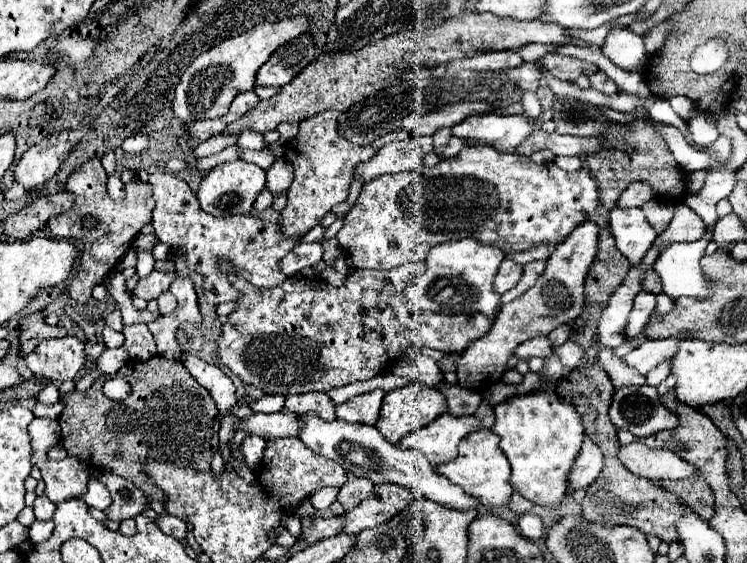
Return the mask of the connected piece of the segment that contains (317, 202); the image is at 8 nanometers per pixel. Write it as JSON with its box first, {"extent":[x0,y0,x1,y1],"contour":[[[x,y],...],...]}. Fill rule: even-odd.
{"extent":[279,111,409,237],"contour":[[[323,111],[323,113],[317,113],[305,121],[301,121],[299,133],[285,145],[285,159],[295,167],[295,179],[287,191],[289,201],[287,201],[287,207],[281,211],[281,223],[279,223],[281,233],[285,237],[305,235],[311,227],[315,227],[323,219],[325,213],[331,211],[333,205],[345,201],[347,193],[349,193],[353,169],[359,163],[375,157],[377,151],[385,143],[401,141],[401,139],[409,137],[409,133],[405,133],[405,131],[387,133],[387,135],[379,137],[377,141],[373,141],[371,145],[359,147],[337,135],[337,131],[335,131],[337,117],[339,117],[337,111]]]}

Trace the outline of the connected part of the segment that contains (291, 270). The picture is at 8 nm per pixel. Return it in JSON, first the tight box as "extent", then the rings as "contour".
{"extent":[279,243,323,277],"contour":[[[297,243],[281,261],[279,261],[279,269],[281,273],[285,273],[287,277],[299,275],[301,269],[305,267],[313,267],[315,263],[319,263],[323,257],[323,247],[321,243]]]}

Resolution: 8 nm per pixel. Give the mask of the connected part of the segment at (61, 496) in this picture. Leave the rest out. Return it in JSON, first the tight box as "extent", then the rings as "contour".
{"extent":[39,457,87,503],"contour":[[[77,457],[63,461],[43,459],[39,461],[39,471],[45,481],[45,495],[53,503],[77,499],[87,493],[85,461]]]}

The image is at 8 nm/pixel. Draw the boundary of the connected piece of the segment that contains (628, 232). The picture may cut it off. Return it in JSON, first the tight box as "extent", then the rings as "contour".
{"extent":[609,205,657,265],"contour":[[[615,205],[609,211],[609,227],[617,241],[617,249],[631,265],[637,265],[637,261],[645,257],[649,245],[653,245],[657,237],[641,209],[621,209]]]}

